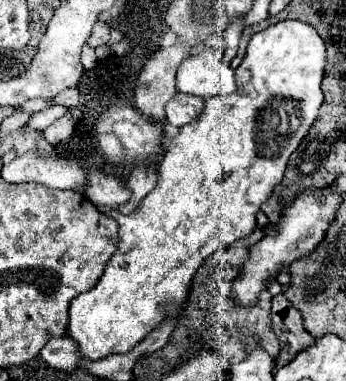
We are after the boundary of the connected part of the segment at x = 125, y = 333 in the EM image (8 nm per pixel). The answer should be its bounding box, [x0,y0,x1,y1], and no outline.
[68,19,326,361]

